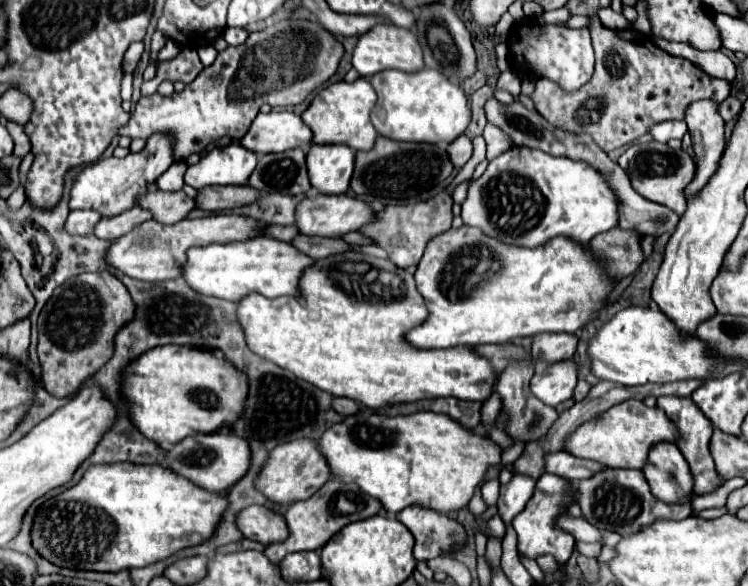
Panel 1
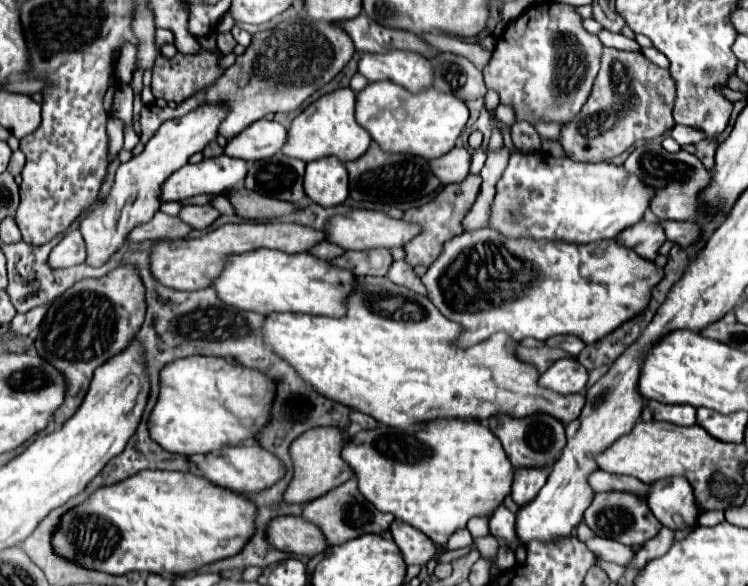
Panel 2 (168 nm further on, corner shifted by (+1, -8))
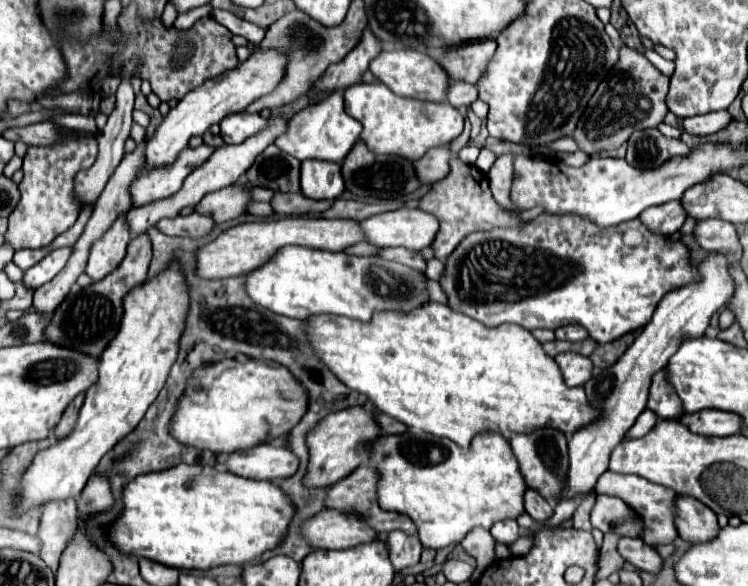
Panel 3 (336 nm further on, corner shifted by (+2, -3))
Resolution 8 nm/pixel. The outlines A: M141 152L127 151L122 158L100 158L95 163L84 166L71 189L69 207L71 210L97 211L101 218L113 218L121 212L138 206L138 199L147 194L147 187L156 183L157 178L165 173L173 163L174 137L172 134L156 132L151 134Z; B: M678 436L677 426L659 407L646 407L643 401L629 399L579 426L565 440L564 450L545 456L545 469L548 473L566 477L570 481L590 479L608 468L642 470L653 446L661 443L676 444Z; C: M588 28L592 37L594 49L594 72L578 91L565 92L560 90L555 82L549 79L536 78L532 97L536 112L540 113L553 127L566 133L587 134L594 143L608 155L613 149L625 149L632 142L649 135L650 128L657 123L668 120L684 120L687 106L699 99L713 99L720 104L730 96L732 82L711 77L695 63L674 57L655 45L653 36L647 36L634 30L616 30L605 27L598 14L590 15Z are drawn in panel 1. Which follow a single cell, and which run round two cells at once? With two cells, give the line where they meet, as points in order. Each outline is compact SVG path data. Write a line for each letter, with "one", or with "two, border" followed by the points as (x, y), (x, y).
A: one
B: two, border (564, 450), (583, 458), (591, 458), (602, 463), (607, 468)
C: one

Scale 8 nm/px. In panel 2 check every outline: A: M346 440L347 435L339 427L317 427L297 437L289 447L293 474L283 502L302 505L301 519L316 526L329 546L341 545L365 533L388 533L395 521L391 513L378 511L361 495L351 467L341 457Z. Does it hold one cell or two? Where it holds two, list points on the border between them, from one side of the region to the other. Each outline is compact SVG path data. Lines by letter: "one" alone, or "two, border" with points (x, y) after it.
A: two, border (352, 475), (344, 482), (302, 505)

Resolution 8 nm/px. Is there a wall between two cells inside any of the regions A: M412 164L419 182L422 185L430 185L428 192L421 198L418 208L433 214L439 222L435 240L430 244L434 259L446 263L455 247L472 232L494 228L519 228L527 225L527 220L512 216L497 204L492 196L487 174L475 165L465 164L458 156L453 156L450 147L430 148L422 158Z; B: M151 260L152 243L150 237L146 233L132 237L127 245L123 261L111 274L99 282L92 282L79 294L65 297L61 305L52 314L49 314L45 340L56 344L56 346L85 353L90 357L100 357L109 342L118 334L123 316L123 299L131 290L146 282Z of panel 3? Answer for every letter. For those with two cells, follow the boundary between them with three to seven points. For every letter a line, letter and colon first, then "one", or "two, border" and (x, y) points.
A: two, border (452, 155), (449, 159), (448, 172), (430, 185)
B: one

